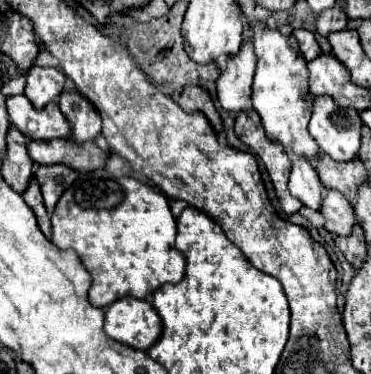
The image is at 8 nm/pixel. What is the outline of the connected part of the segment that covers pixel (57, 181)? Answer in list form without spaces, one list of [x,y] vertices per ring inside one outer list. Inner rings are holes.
[[[41,165],[35,173],[35,179],[41,185],[47,211],[53,213],[59,197],[67,187],[73,185],[73,181],[77,179],[77,173],[67,165]]]

